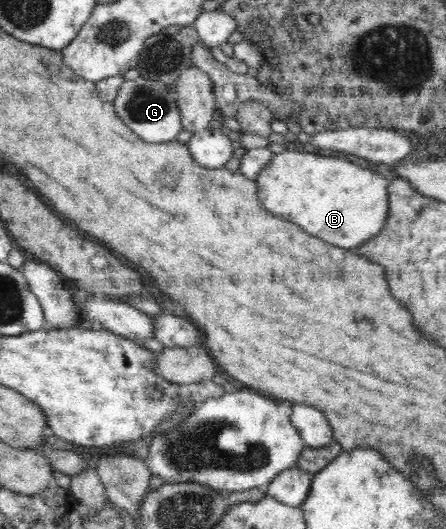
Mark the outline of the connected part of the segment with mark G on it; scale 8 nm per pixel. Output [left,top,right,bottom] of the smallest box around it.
[113,75,183,143]

